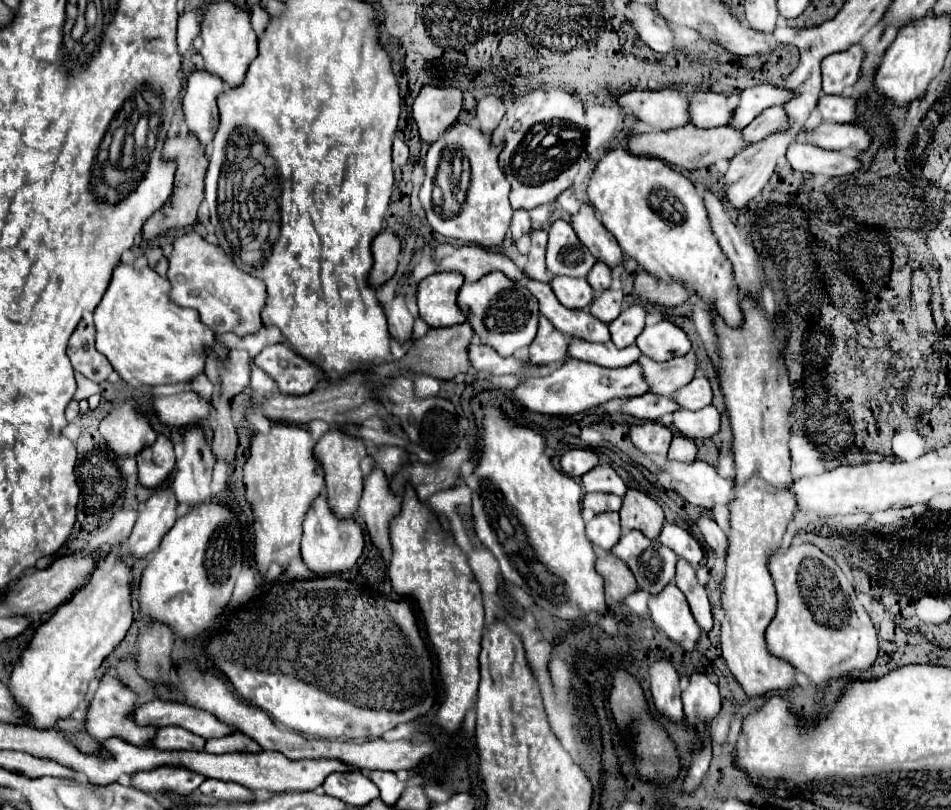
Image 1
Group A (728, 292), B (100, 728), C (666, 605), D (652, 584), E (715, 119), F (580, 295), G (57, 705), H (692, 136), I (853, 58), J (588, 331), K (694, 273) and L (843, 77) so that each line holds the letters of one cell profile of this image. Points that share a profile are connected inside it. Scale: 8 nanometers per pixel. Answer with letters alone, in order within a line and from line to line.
A K
B
C
D
E
F
G
H
I L
J

